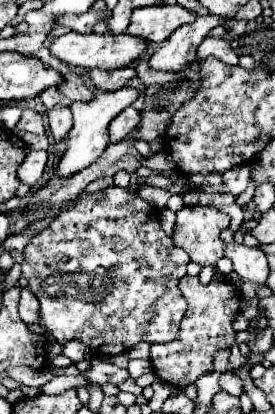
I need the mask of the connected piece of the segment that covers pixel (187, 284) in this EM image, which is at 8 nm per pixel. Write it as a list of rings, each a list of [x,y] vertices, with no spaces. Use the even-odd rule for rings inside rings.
[[[182,277],[180,291],[188,303],[186,315],[180,321],[180,333],[172,343],[156,343],[152,345],[150,361],[160,379],[174,387],[188,387],[196,383],[202,375],[212,371],[212,359],[218,349],[232,347],[236,333],[232,329],[232,321],[240,313],[240,297],[234,283],[222,279],[212,279],[208,285],[202,285],[198,277]]]

